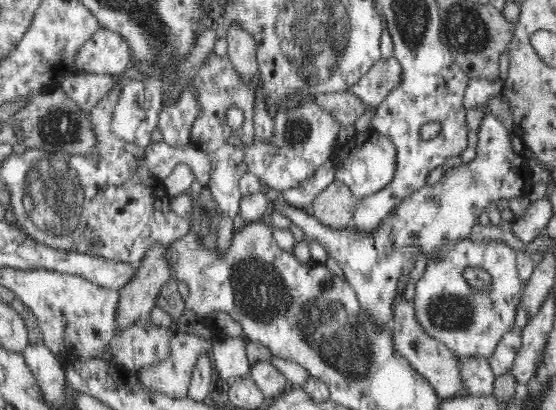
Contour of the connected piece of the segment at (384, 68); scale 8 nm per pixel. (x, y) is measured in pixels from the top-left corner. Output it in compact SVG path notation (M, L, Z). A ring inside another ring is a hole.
M394 56L390 59L381 58L350 90L365 106L375 110L388 94L392 94L392 89L400 84L400 76L402 69Z

